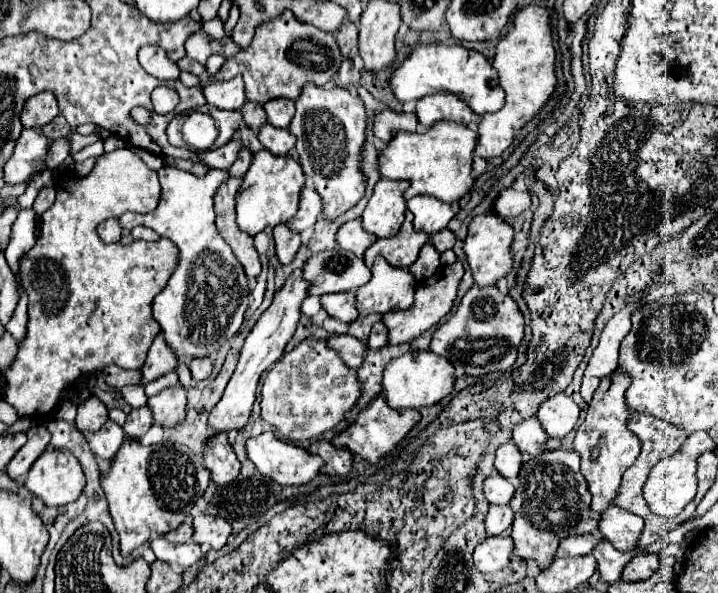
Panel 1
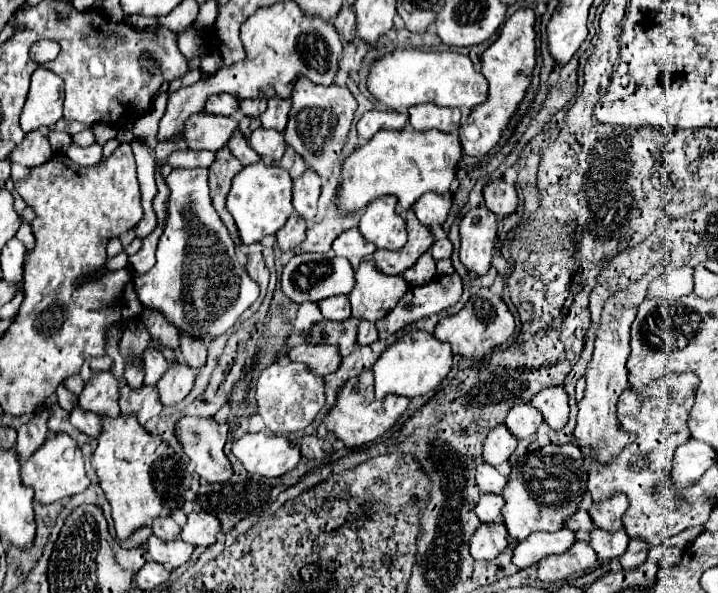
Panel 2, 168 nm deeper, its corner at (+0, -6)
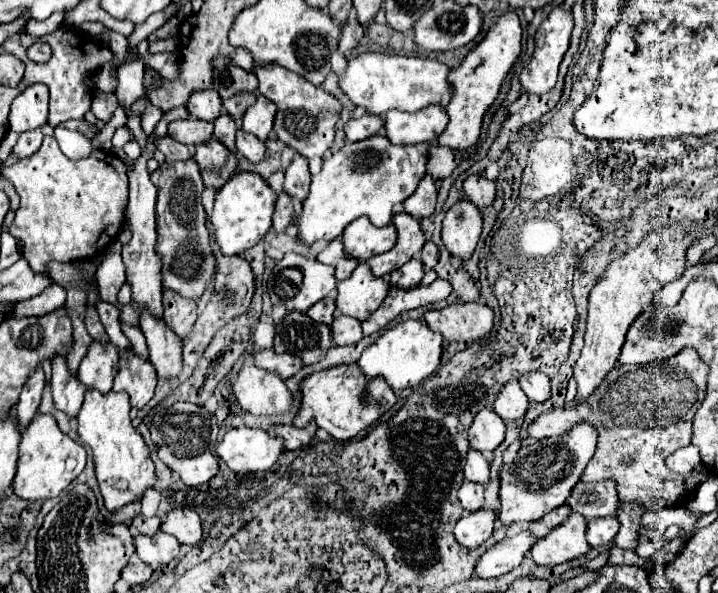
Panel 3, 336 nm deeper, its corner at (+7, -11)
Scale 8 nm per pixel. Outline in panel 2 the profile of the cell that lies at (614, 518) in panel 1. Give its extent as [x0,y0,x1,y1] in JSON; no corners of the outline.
[588,495,628,531]

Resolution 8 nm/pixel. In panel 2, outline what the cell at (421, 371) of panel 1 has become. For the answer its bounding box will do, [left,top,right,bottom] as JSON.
[372,329,452,399]

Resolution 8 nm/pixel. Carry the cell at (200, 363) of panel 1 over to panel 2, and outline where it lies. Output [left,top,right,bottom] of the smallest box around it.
[180,333,206,369]

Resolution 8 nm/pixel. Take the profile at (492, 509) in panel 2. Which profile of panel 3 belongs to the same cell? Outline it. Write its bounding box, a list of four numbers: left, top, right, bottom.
[459,482,485,512]

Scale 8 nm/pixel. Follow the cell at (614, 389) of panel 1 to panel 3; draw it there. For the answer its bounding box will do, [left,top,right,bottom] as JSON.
[573,226,693,406]

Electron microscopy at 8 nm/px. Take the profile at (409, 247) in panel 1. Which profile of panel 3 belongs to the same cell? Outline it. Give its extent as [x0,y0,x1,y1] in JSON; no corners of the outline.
[367,212,425,276]

